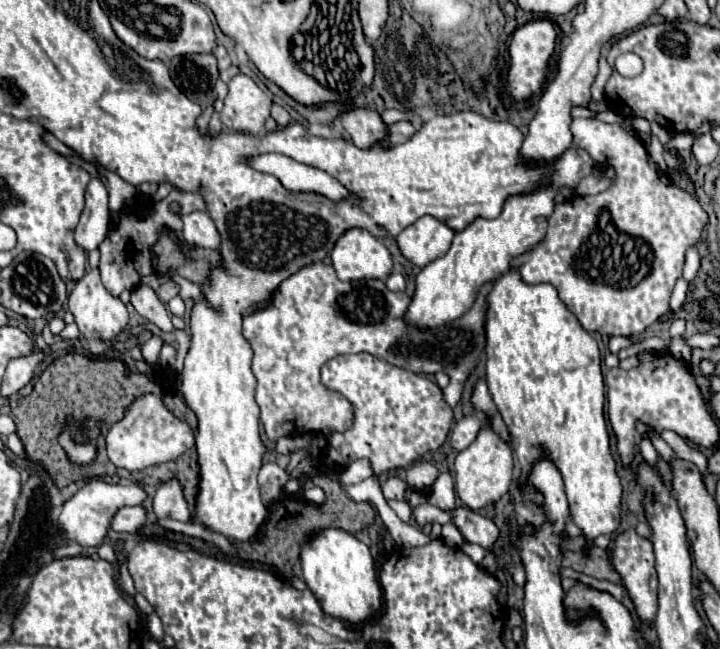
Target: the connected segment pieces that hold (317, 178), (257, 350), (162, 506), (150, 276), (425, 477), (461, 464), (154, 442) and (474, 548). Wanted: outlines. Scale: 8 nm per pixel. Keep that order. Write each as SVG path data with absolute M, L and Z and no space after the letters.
M262 154L250 158L250 166L254 166L258 172L276 176L292 192L318 192L328 196L330 200L342 200L348 196L348 190L330 174L300 164L282 154Z
M318 262L304 266L294 276L286 278L278 290L274 292L272 302L256 312L244 316L244 336L250 340L254 350L252 370L256 374L256 404L260 406L260 422L264 424L266 436L276 442L280 436L292 436L302 428L306 432L346 432L354 424L354 408L352 404L334 390L328 390L320 382L320 368L338 354L352 354L352 352L370 352L386 362L422 374L444 372L450 376L448 404L456 406L460 400L462 384L470 370L478 364L480 354L484 352L486 332L484 332L484 314L486 314L486 294L490 292L492 282L484 284L478 300L474 306L458 320L448 324L448 328L432 328L432 330L418 330L404 322L404 312L410 304L410 298L404 292L392 292L386 288L382 280L358 280L358 282L342 282L338 280L336 292L336 272L330 262Z
M178 480L164 482L154 496L154 512L158 518L174 518L180 522L192 522L192 510L182 492Z
M174 190L170 198L166 198L166 200L158 202L158 204L154 204L154 206L146 212L146 220L140 218L136 212L124 212L124 214L120 214L120 216L114 220L114 224L110 224L108 236L106 236L106 240L100 244L100 252L102 252L102 282L104 282L104 286L106 286L114 296L120 296L120 292L122 292L124 288L130 288L130 290L132 290L132 288L138 286L138 284L148 284L148 286L152 286L152 288L156 290L160 284L164 284L164 282L168 280L168 276L162 276L162 278L156 276L154 266L152 266L154 256L152 256L152 252L150 252L150 250L152 250L152 244L158 240L158 234L160 234L162 230L174 232L174 234L178 236L178 240L180 240L182 250L188 250L188 248L190 248L190 244L184 242L184 238L182 238L182 220L180 220L180 216L176 216L176 214L170 210L172 200L178 200L178 198L180 198L180 202L178 202L178 204L180 204L180 214L190 214L190 212L194 212L194 210L204 210L204 200L202 200L202 196L188 194L188 192L182 194L182 192Z
M414 462L412 466L408 466L406 470L406 484L422 494L428 494L432 484L438 478L438 468L430 462Z
M484 424L478 438L456 456L454 468L456 468L456 494L458 494L458 498L472 510L486 508L486 506L494 504L496 500L500 500L512 484L512 476L514 476L512 446L506 444L504 440L500 440L498 434L494 434L488 428L488 424Z
M146 394L146 396L138 398L128 408L126 416L120 422L116 422L106 434L106 448L108 448L110 462L114 466L130 470L130 472L144 470L154 464L170 462L192 446L194 446L192 428L186 422L180 422L178 418L174 418L166 410L160 396L154 396L154 394Z
M464 542L460 549L467 555L470 556L472 561L479 564L486 555L486 550L477 544Z

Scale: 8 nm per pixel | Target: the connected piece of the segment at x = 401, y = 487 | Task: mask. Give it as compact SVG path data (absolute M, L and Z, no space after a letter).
M388 476L382 482L382 492L386 500L404 500L406 496L406 484L398 476Z

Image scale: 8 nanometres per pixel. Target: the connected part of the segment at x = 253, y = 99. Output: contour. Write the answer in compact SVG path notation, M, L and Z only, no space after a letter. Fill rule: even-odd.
M238 74L228 84L220 120L230 130L260 134L270 116L270 106L272 100L256 86L256 82L246 74Z

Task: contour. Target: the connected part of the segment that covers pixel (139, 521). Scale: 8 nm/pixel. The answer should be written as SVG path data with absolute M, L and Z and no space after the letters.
M126 506L118 510L118 514L112 520L112 530L116 532L138 532L146 522L146 508L144 506Z

